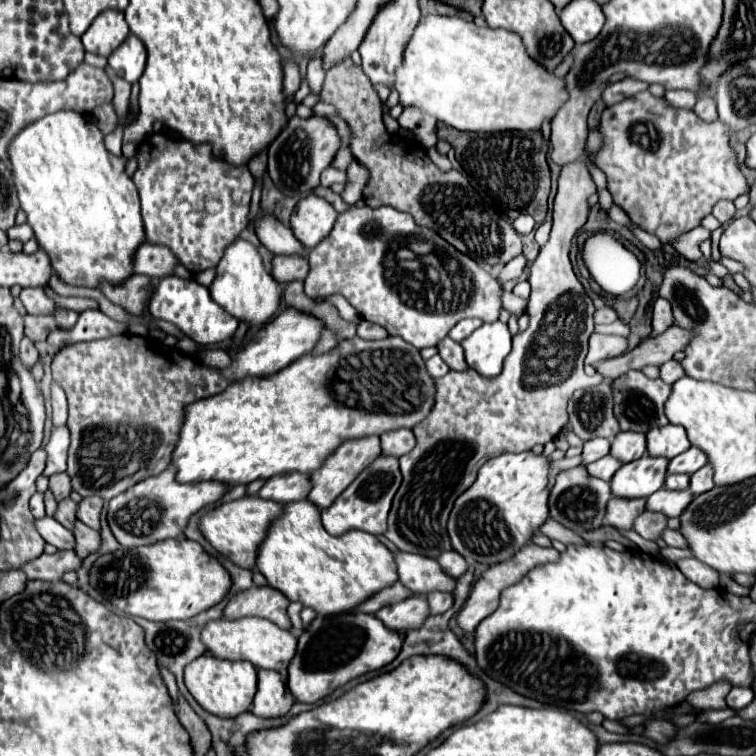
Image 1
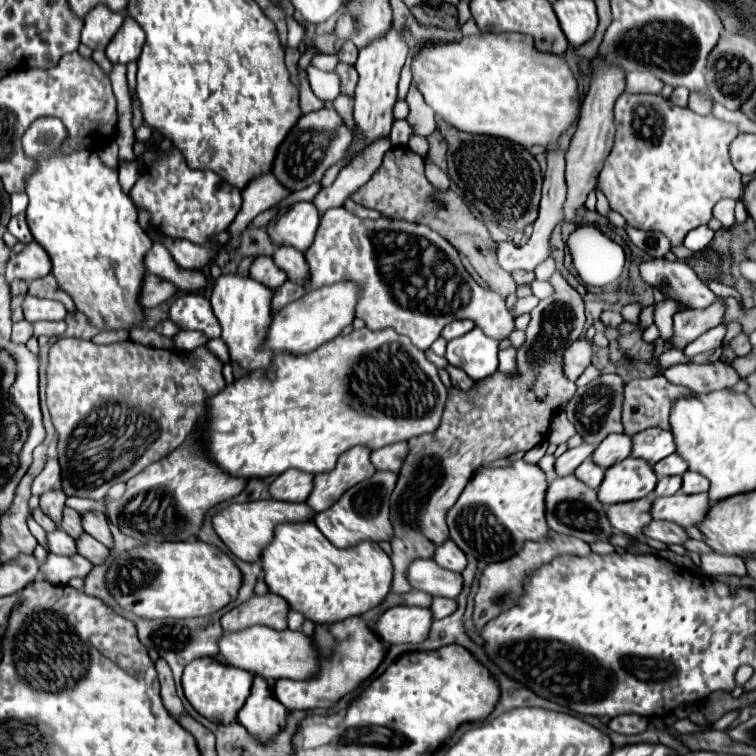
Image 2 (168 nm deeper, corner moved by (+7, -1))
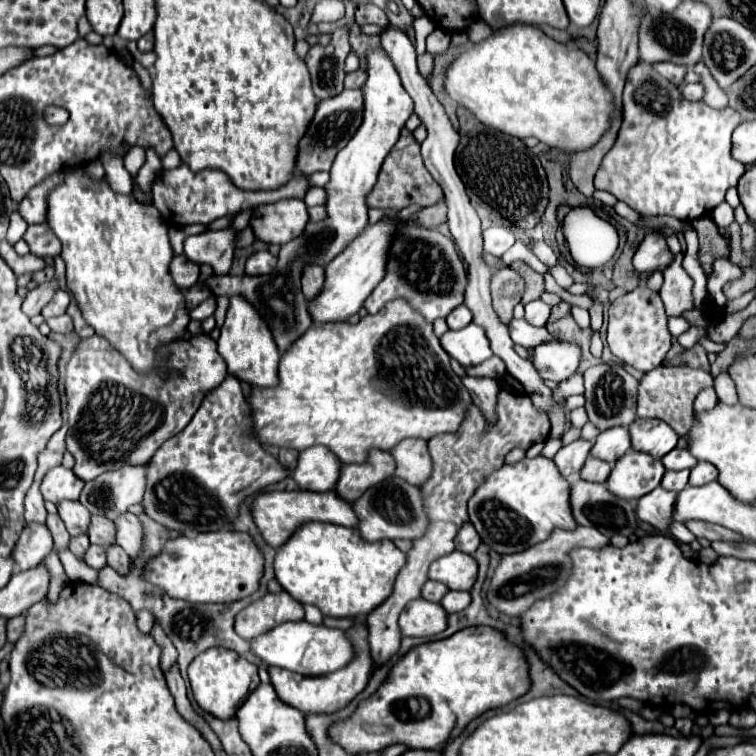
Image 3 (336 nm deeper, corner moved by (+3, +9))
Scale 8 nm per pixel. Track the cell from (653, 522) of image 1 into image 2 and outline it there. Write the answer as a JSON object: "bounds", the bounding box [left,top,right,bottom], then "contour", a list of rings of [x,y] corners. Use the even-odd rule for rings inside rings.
{"bounds":[642,520,688,544],"contour":[[[652,520],[642,532],[646,538],[654,538],[664,544],[682,544],[688,538],[682,526],[666,522],[666,520]]]}

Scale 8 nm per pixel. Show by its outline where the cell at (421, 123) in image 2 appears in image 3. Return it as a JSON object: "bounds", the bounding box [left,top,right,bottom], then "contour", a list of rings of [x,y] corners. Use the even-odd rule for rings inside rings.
{"bounds":[418,52,434,76],"contour":[[[424,52],[418,56],[418,68],[420,68],[420,74],[422,76],[428,76],[434,68],[434,56],[430,52]]]}

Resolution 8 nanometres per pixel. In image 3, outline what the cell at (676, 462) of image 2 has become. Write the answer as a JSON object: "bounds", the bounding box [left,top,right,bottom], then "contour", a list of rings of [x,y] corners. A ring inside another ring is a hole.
{"bounds":[662,448,698,470],"contour":[[[674,448],[672,452],[668,452],[668,454],[662,458],[662,464],[666,466],[666,470],[686,470],[686,468],[696,466],[698,460],[696,460],[688,450]]]}

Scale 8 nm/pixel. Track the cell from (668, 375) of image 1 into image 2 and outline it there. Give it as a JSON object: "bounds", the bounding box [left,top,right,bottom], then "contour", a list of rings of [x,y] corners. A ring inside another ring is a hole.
{"bounds":[662,362,740,392],"contour":[[[708,362],[708,364],[674,364],[662,372],[662,376],[678,386],[686,386],[692,392],[714,392],[734,386],[740,376],[730,364]]]}

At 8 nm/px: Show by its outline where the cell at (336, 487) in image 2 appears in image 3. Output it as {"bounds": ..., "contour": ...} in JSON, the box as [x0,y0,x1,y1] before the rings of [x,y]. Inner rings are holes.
{"bounds":[336,450,396,502],"contour":[[[372,450],[372,454],[368,456],[368,462],[342,466],[336,492],[340,498],[352,502],[360,498],[360,494],[368,490],[368,486],[376,486],[384,478],[390,478],[394,470],[396,470],[396,462],[388,452]]]}

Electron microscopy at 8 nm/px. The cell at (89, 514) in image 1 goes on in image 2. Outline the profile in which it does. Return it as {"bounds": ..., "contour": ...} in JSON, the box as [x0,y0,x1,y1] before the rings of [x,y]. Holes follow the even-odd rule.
{"bounds":[82,512,112,546],"contour":[[[84,512],[82,514],[82,526],[84,526],[84,532],[94,536],[98,542],[102,542],[106,546],[112,546],[108,520],[102,512]]]}

